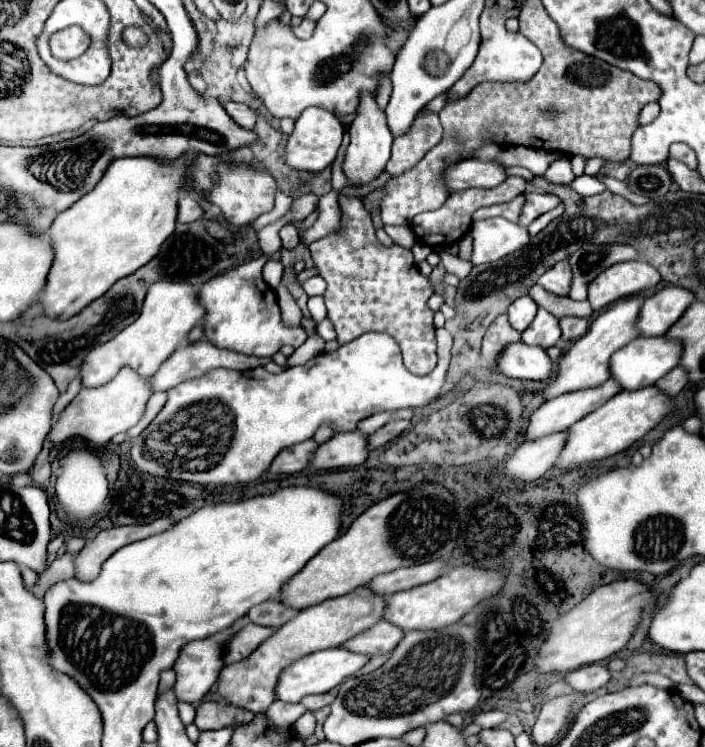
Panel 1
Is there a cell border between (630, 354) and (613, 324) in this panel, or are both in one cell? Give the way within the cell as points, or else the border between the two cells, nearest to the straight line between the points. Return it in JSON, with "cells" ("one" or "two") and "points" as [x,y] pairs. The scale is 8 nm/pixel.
{"cells":"two","points":[[610,379],[609,361],[612,354],[616,350],[623,348],[628,342],[639,337]]}

